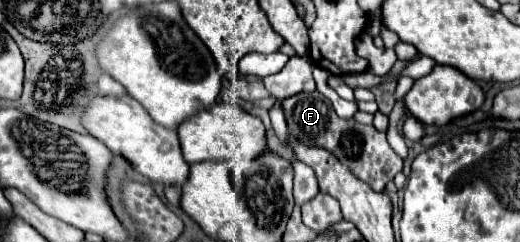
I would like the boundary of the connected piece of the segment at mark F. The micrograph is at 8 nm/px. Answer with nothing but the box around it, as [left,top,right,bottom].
[281,91,403,191]

